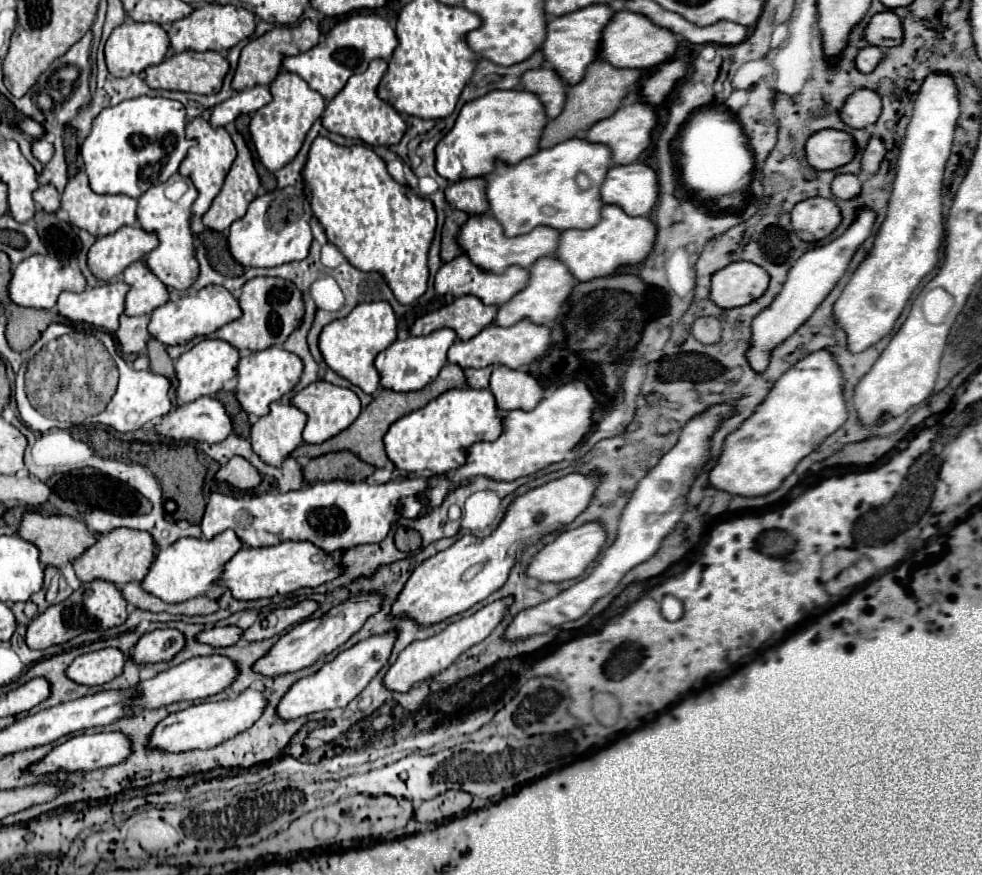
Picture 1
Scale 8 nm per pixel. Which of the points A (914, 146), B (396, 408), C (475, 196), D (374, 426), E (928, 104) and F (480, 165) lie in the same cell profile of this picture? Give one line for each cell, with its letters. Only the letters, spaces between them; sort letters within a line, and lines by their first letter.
A E
B D
C
F

